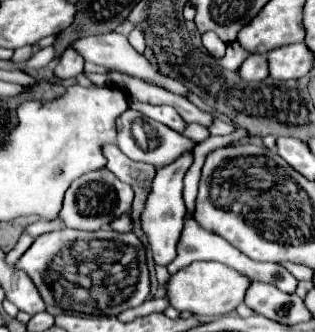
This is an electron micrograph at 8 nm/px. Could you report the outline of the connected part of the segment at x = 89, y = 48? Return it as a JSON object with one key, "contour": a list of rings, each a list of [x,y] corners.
{"contour":[[[99,34],[89,38],[79,38],[71,44],[71,48],[81,54],[87,62],[107,66],[111,70],[123,70],[131,76],[151,80],[157,86],[163,86],[165,90],[173,94],[187,94],[189,90],[183,84],[177,84],[177,80],[169,80],[167,76],[159,76],[159,72],[149,64],[149,60],[133,50],[133,46],[127,42],[121,34]]]}

